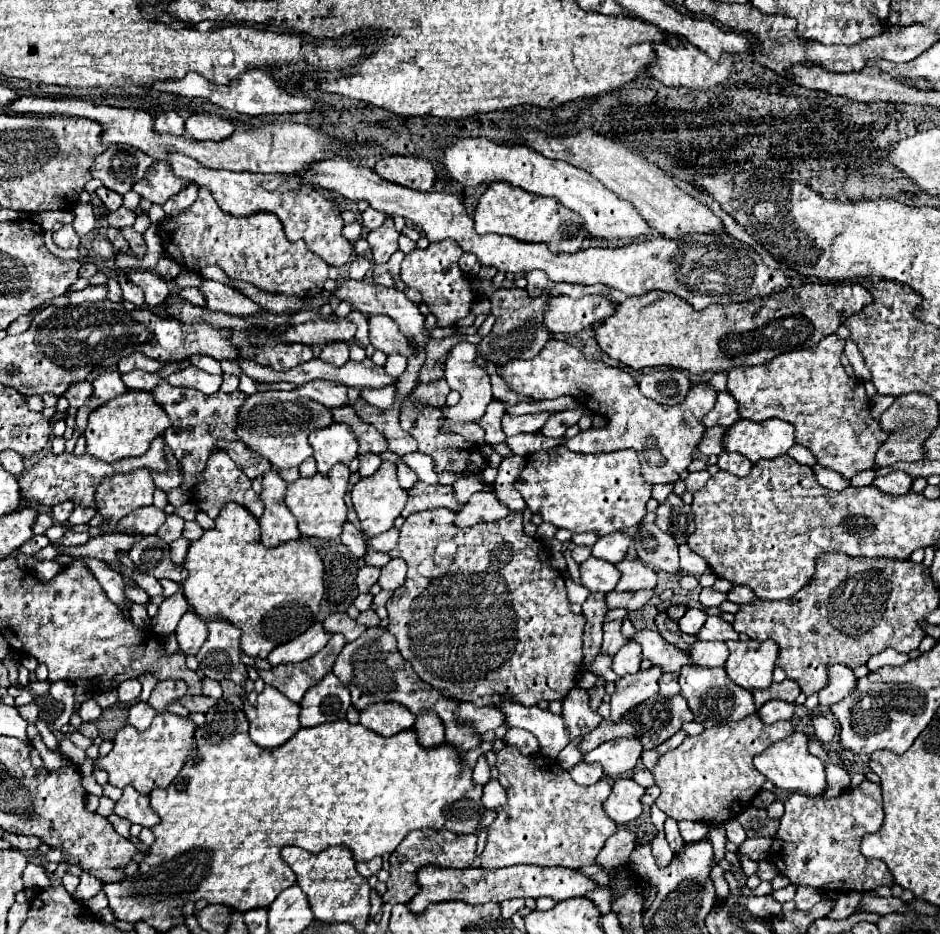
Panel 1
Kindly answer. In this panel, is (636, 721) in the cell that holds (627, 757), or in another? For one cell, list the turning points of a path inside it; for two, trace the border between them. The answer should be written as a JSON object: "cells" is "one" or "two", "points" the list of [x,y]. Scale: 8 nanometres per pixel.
{"cells":"two","points":[[584,754],[593,751],[602,743],[617,739],[618,737],[641,739],[643,750]]}

